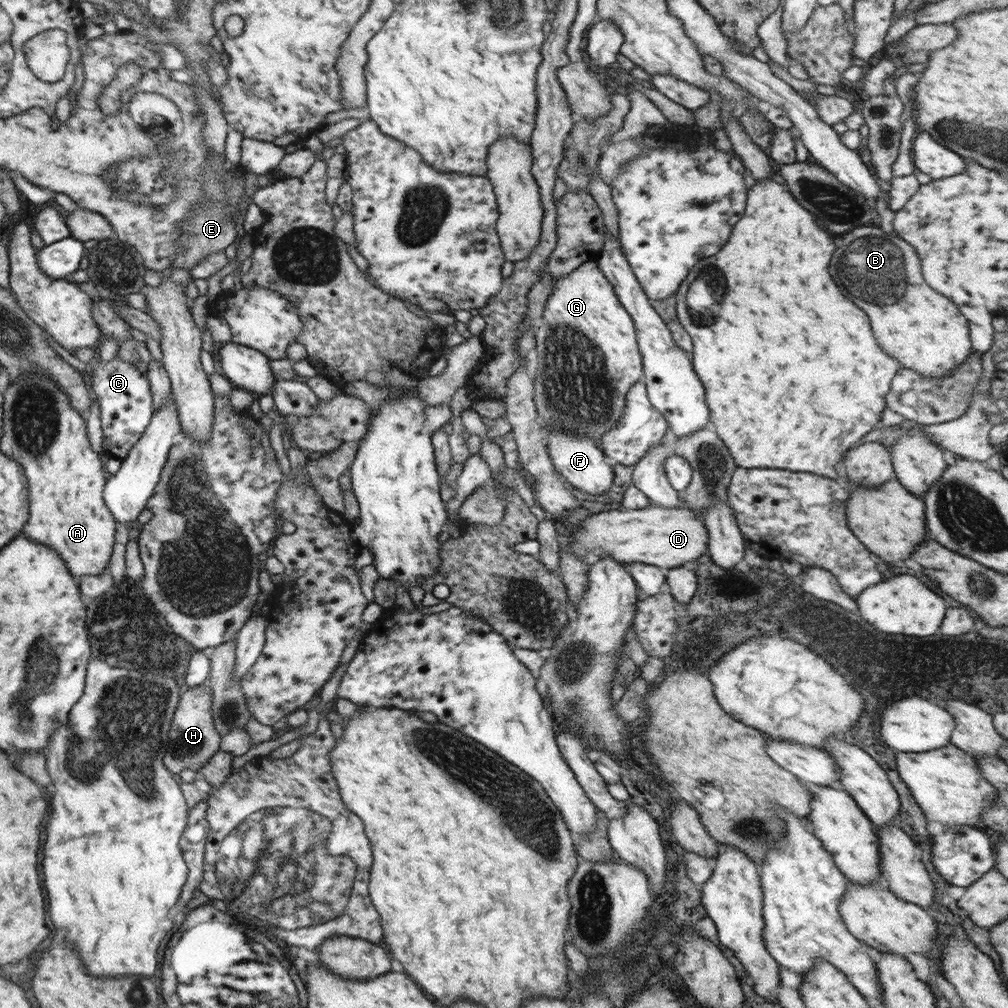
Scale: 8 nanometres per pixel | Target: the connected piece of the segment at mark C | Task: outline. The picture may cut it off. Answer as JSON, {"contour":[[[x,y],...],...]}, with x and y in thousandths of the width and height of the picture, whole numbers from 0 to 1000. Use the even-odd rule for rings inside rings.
{"contour":[[[95,353],[86,369],[91,375],[91,390],[97,397],[99,417],[103,428],[103,448],[107,452],[122,455],[135,438],[143,433],[151,412],[153,411],[152,392],[144,370],[124,359],[119,354],[113,354],[107,359],[101,359]]]}

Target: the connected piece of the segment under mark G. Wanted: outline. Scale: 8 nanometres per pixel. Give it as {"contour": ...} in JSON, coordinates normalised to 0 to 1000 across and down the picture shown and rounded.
{"contour":[[[592,259],[578,260],[557,275],[549,275],[549,289],[542,299],[536,321],[531,326],[530,401],[542,436],[552,425],[563,431],[596,436],[609,426],[621,405],[625,385],[638,375],[638,355],[625,311],[615,300],[609,285],[594,267]]]}

